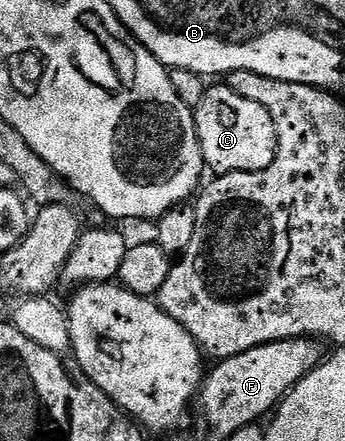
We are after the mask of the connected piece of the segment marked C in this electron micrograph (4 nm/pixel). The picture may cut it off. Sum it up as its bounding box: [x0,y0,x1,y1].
[193,86,275,177]

